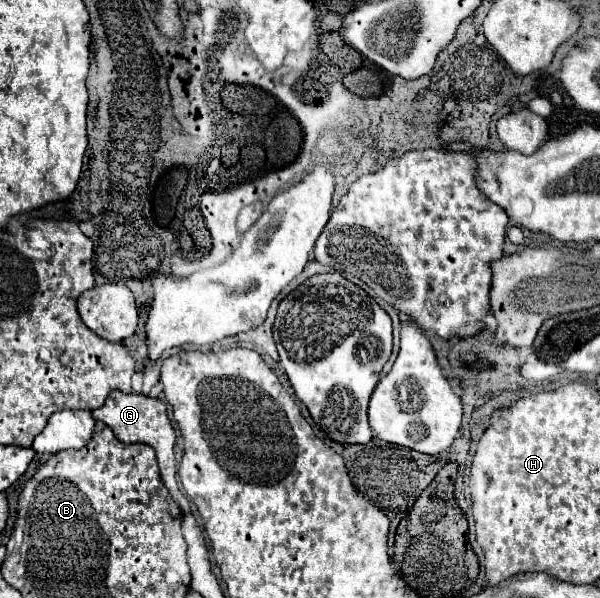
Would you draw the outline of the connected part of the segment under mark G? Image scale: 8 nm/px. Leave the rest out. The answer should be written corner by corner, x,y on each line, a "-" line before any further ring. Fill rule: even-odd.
110,392
108,394
108,400
92,410
92,416
94,420
102,420
106,426
110,426
116,434
118,440
130,444
130,442
142,442
142,444
150,444
154,450
156,450
156,458
158,458
158,464
160,464
160,476
162,476
162,482
164,486
170,490
174,502
178,504
178,508
182,508
184,514
190,512
190,506
188,506
188,498
180,492
178,488
178,482
176,482
176,462
174,462
174,442
176,442
176,434
174,434
174,428
168,420
168,414
166,414
166,406
160,398
150,398
150,396
144,396
144,394
126,394
126,392

